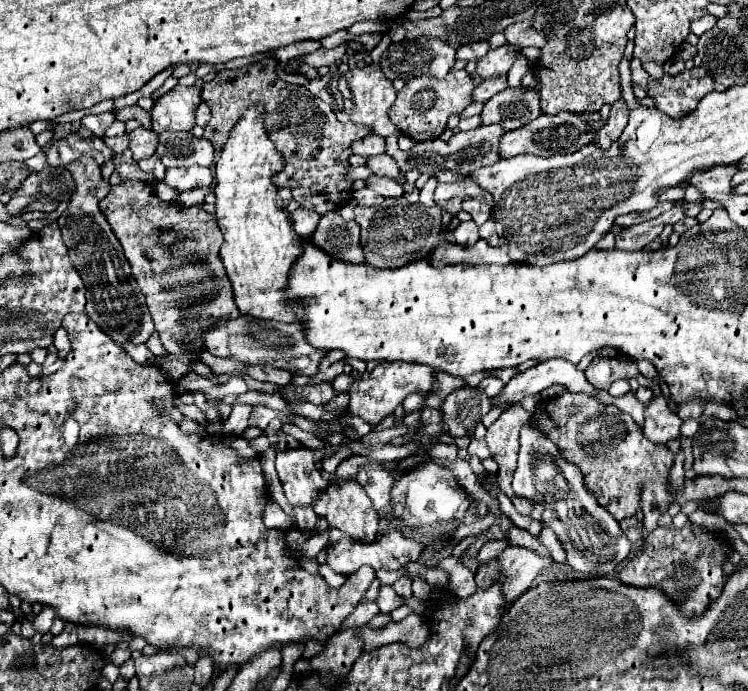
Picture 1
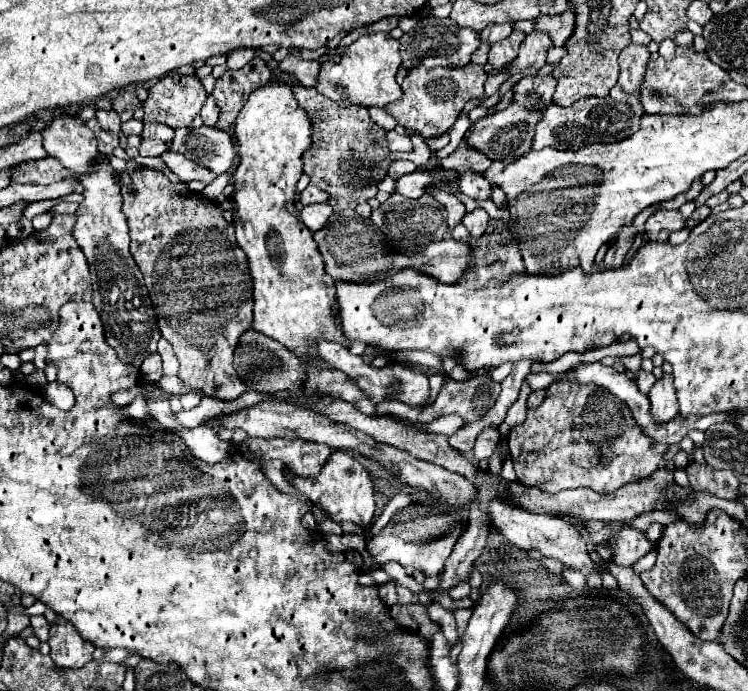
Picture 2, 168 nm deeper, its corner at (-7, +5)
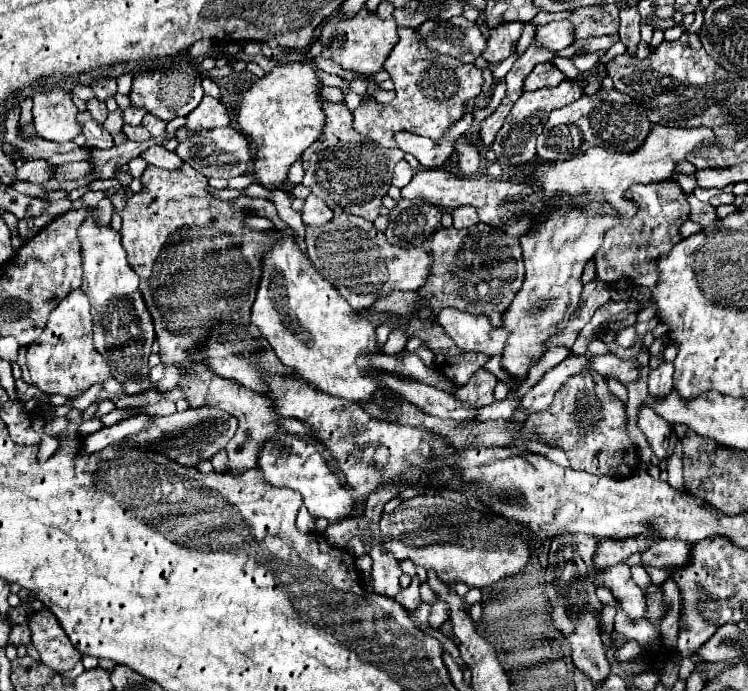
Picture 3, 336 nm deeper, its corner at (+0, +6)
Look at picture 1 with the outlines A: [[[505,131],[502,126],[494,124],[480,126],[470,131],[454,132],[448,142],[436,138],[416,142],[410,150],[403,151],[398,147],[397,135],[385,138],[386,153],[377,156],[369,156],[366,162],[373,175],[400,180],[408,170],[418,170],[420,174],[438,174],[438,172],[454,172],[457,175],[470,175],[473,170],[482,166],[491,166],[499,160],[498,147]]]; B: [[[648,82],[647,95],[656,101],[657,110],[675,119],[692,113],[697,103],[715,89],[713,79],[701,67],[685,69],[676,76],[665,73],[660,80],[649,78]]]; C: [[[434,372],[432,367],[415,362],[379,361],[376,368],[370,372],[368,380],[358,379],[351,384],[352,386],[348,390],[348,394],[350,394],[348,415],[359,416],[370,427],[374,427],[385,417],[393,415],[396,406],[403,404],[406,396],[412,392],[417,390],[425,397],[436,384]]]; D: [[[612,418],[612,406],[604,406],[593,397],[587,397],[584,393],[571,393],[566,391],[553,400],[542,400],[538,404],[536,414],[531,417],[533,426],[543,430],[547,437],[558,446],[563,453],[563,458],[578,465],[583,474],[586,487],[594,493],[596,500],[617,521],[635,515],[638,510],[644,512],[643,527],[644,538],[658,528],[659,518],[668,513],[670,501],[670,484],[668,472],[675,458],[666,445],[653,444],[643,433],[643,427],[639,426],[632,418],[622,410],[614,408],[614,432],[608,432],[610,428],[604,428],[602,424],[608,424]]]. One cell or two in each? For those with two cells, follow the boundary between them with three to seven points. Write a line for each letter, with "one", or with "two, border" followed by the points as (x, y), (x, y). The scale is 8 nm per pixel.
A: two, border (384, 153), (394, 160), (401, 175)
B: one
C: one
D: one

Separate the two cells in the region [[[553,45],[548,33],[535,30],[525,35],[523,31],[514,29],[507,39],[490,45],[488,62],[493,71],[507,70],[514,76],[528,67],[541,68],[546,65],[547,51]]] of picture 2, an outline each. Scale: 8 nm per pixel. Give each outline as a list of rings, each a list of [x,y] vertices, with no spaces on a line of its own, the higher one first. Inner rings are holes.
[[[514,29],[507,39],[490,45],[488,62],[492,65],[493,71],[504,70],[505,66],[509,66],[510,62],[517,58],[519,46],[524,39],[526,39],[525,33]]]
[[[533,31],[530,35],[526,35],[526,39],[519,46],[517,58],[510,62],[509,66],[505,66],[504,70],[514,76],[528,67],[543,67],[546,65],[547,51],[553,45],[552,37],[548,33]]]

